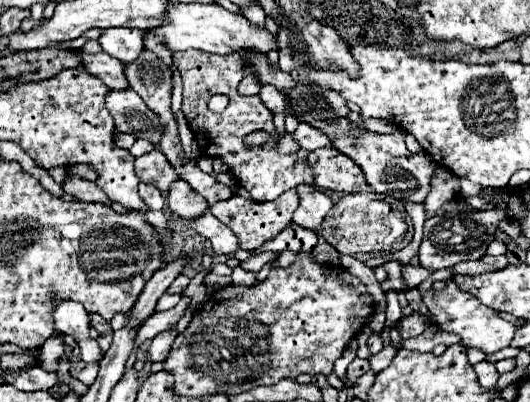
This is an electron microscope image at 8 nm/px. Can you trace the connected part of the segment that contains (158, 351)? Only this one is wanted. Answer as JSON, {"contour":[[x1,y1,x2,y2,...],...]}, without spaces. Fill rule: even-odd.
{"contour":[[174,326,170,330,166,330,166,332,160,332,150,344,150,350,148,350,150,362,164,362,168,358,170,346,172,346,176,336,178,336,178,330]]}

